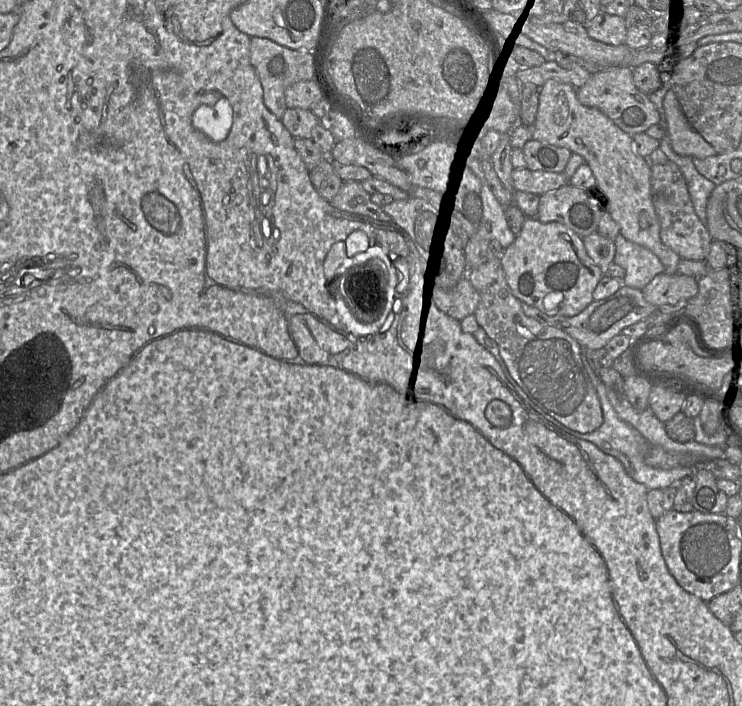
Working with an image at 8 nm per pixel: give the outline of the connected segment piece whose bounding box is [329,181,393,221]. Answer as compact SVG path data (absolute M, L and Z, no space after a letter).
M345 181L338 193L329 203L336 209L357 216L365 216L363 220L393 221L382 207L373 203L361 182Z

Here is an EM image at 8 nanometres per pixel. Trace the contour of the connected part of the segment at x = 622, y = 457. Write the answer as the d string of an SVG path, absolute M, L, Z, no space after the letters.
M581 347L581 360L583 365L587 371L587 374L590 378L592 385L594 386L598 398L601 403L602 411L603 411L603 423L602 425L593 432L590 433L579 433L573 431L560 422L558 422L553 417L545 414L544 417L549 419L552 423L554 423L557 427L560 427L561 431L568 433L574 437L579 439L583 439L585 441L591 442L596 445L601 451L604 453L613 456L617 460L619 460L627 474L633 478L636 482L641 483L647 487L647 489L663 489L668 487L675 487L679 484L679 482L693 474L693 468L690 467L676 467L672 469L659 469L648 466L645 464L645 457L651 447L651 444L643 437L643 435L637 431L633 426L621 420L617 413L615 412L613 406L606 395L606 386L601 381L601 379L594 373L593 369L590 367L586 357L584 356L584 349Z

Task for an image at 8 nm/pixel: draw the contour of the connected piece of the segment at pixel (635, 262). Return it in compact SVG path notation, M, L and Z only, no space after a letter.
M621 234L613 242L616 248L613 263L625 270L624 285L641 290L656 275L664 273L659 258L647 248L627 240Z

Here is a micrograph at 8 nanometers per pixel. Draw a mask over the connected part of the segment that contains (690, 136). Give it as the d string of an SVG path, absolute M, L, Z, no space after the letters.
M672 90L666 94L663 107L674 152L692 158L707 158L717 154L713 146L690 123Z

